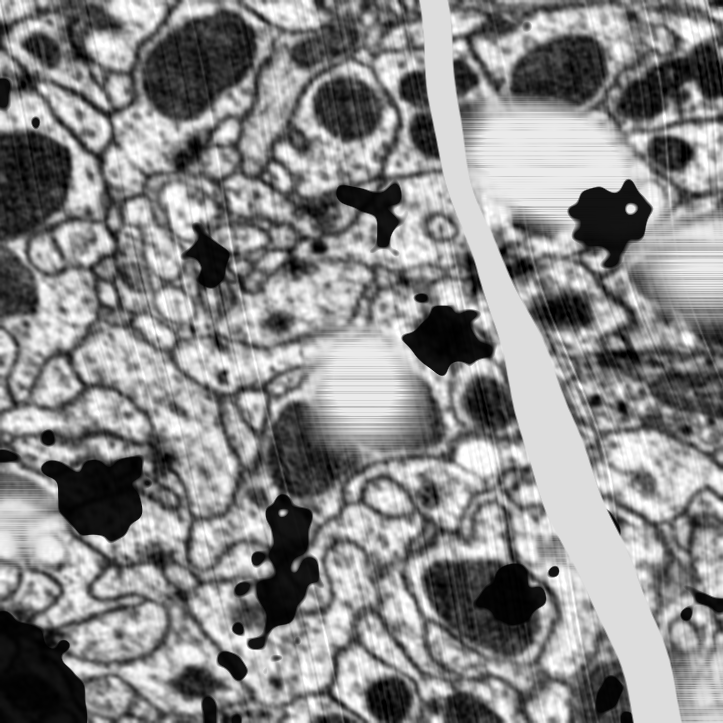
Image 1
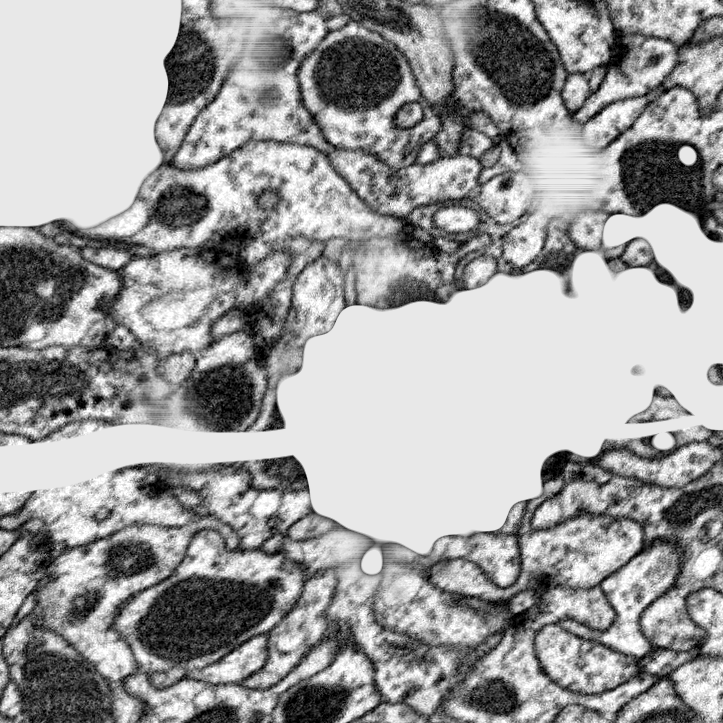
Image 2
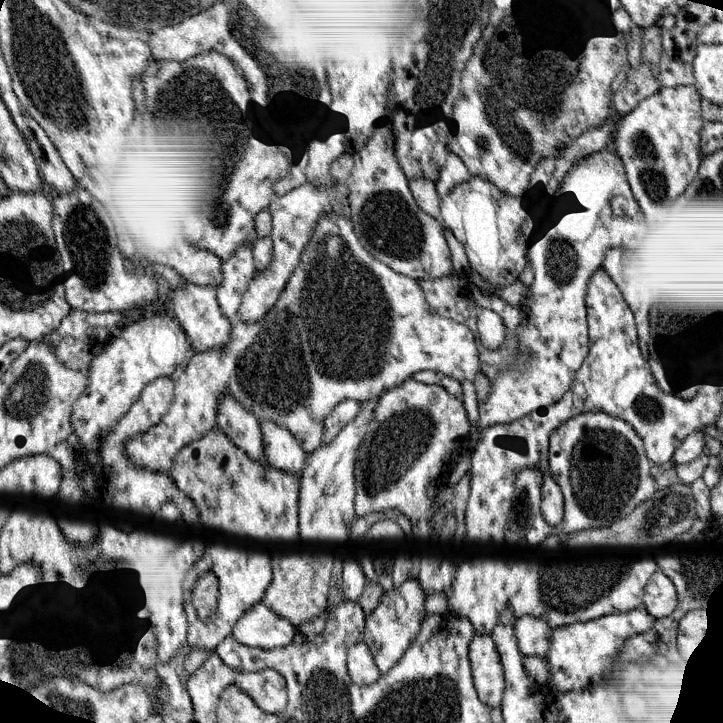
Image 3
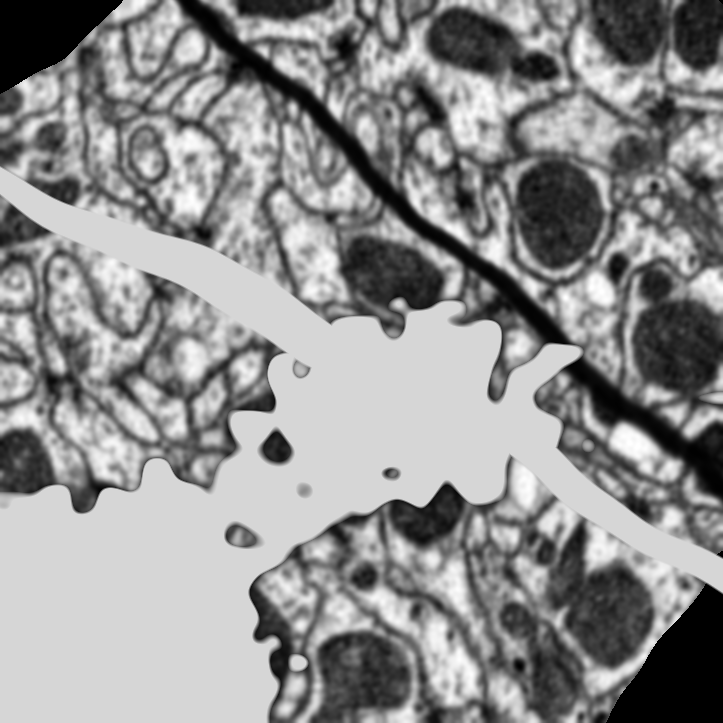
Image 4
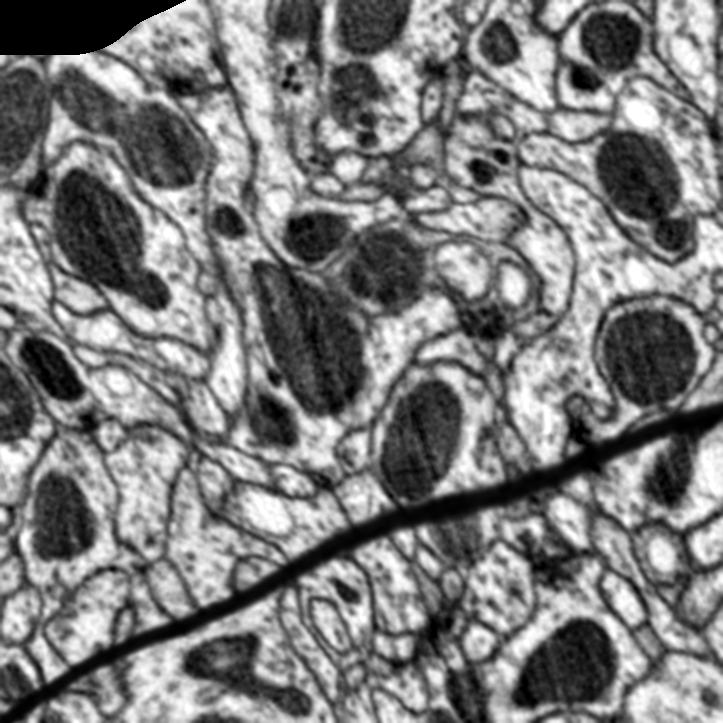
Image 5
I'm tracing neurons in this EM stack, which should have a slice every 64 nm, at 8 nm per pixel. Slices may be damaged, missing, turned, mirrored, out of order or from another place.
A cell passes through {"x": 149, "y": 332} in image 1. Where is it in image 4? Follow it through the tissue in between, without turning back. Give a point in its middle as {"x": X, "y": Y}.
{"x": 355, "y": 190}

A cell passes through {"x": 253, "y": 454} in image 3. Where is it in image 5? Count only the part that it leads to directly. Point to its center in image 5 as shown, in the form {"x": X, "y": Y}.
{"x": 74, "y": 394}

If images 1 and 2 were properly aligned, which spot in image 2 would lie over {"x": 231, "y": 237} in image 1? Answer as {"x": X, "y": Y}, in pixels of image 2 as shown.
{"x": 462, "y": 218}

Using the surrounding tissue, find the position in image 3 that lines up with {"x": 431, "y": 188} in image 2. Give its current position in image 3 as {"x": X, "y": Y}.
{"x": 484, "y": 509}

